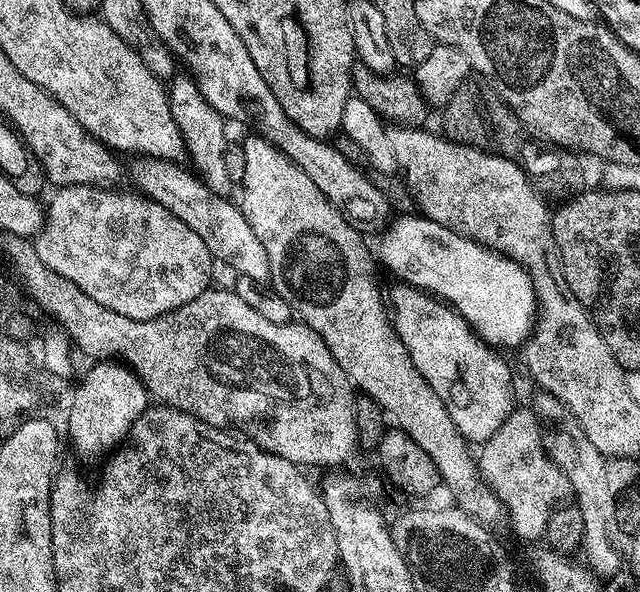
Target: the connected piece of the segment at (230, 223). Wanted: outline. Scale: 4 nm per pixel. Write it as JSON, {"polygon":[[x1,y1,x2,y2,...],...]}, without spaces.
{"polygon":[[147,155,135,158,130,173,135,185,150,200,160,203,172,215,176,215,182,223,192,228,199,235,204,245,214,257,215,262,224,261,236,270,239,276,249,275,252,279,267,282,270,277,268,255,260,244,260,239,249,226,241,208,227,197,216,195,197,177,193,170,180,167,175,161,165,158,149,157]]}

